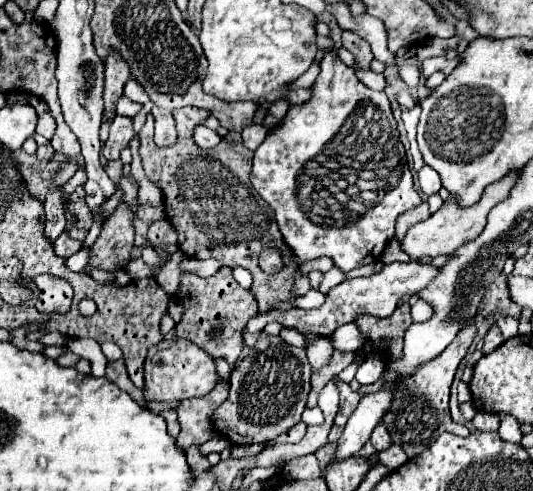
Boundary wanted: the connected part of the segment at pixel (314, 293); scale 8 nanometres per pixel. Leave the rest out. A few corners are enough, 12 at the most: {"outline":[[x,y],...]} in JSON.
{"outline":[[310,289],[305,296],[289,300],[304,310],[319,308],[325,295]]}

